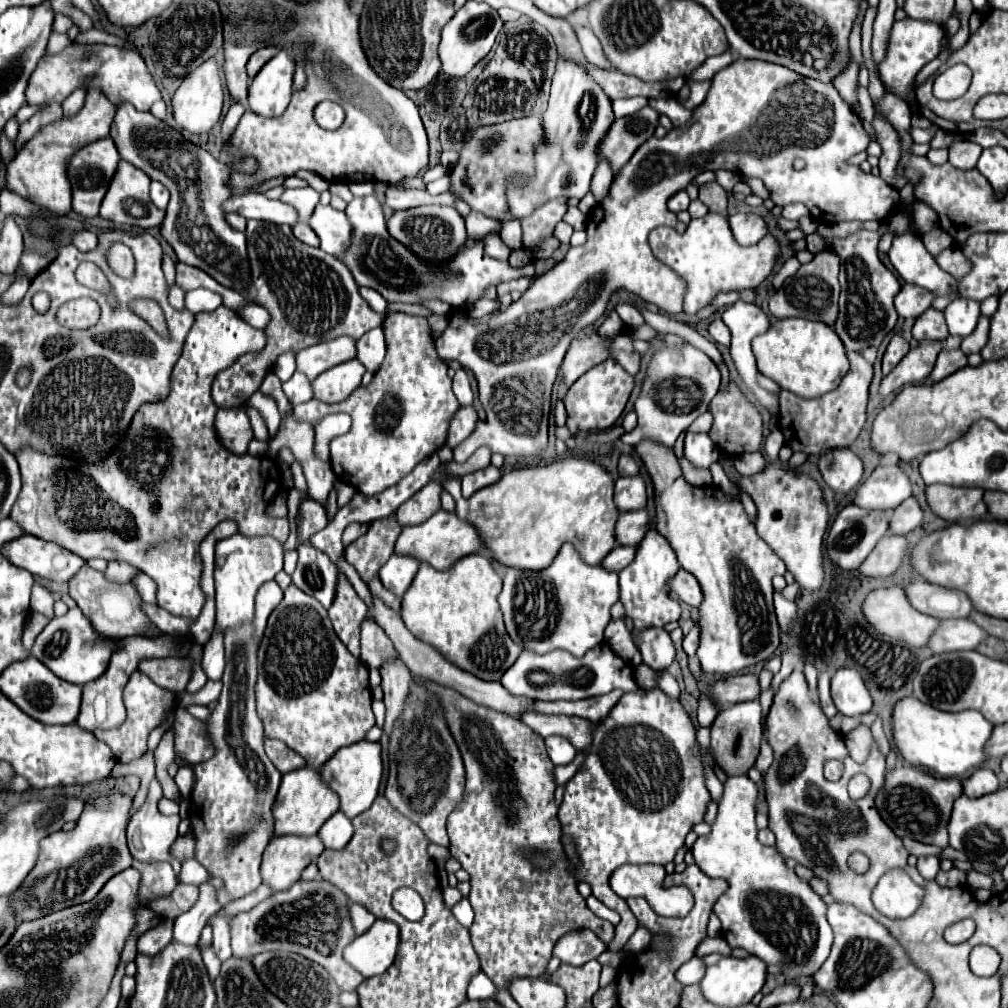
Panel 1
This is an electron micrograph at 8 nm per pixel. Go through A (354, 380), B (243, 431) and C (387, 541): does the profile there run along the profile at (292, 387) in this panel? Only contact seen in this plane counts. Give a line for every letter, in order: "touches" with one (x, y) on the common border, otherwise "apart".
A: touches (312, 389)
B: apart
C: apart

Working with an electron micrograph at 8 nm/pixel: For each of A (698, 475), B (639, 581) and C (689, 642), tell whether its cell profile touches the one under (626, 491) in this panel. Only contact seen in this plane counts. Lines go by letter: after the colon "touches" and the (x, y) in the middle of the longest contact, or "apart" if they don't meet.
A: apart
B: apart
C: apart

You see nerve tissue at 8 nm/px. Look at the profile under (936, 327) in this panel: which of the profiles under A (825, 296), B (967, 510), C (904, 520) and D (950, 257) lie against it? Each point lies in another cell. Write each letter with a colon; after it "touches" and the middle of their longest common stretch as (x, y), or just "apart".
A: apart
B: apart
C: apart
D: apart

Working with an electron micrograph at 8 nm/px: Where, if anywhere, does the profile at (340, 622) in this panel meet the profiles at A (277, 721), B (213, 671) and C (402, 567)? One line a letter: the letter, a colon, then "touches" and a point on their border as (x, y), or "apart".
A: touches (339, 638)
B: apart
C: apart

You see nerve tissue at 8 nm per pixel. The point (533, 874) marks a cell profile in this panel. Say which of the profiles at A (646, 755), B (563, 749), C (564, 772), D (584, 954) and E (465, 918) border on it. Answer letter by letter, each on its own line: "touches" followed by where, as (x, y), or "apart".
A: touches (559, 821)
B: touches (548, 753)
C: touches (553, 776)
D: touches (576, 929)
E: touches (473, 912)

